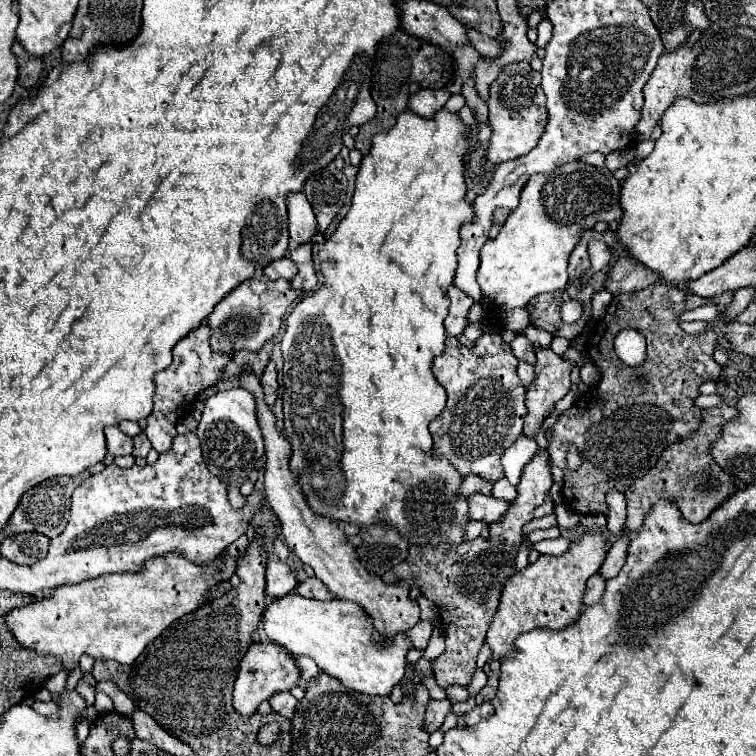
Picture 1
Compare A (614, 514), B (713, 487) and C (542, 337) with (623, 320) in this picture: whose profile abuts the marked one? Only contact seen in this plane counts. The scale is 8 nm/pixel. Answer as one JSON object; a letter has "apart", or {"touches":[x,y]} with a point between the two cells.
{"A":{"touches":[605,497]},"B":{"touches":[665,449]},"C":"apart"}

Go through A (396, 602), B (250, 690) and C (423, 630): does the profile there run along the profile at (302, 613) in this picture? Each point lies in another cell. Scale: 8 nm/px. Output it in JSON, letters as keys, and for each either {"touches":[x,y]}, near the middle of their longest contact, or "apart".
{"A":{"touches":[371,620]},"B":{"touches":[283,647]},"C":{"touches":[408,640]}}

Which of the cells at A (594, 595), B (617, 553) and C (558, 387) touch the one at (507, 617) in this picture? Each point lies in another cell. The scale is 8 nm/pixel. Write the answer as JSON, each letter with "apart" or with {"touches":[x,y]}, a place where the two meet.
{"A":{"touches":[586,588]},"B":{"touches":[605,557]},"C":"apart"}

